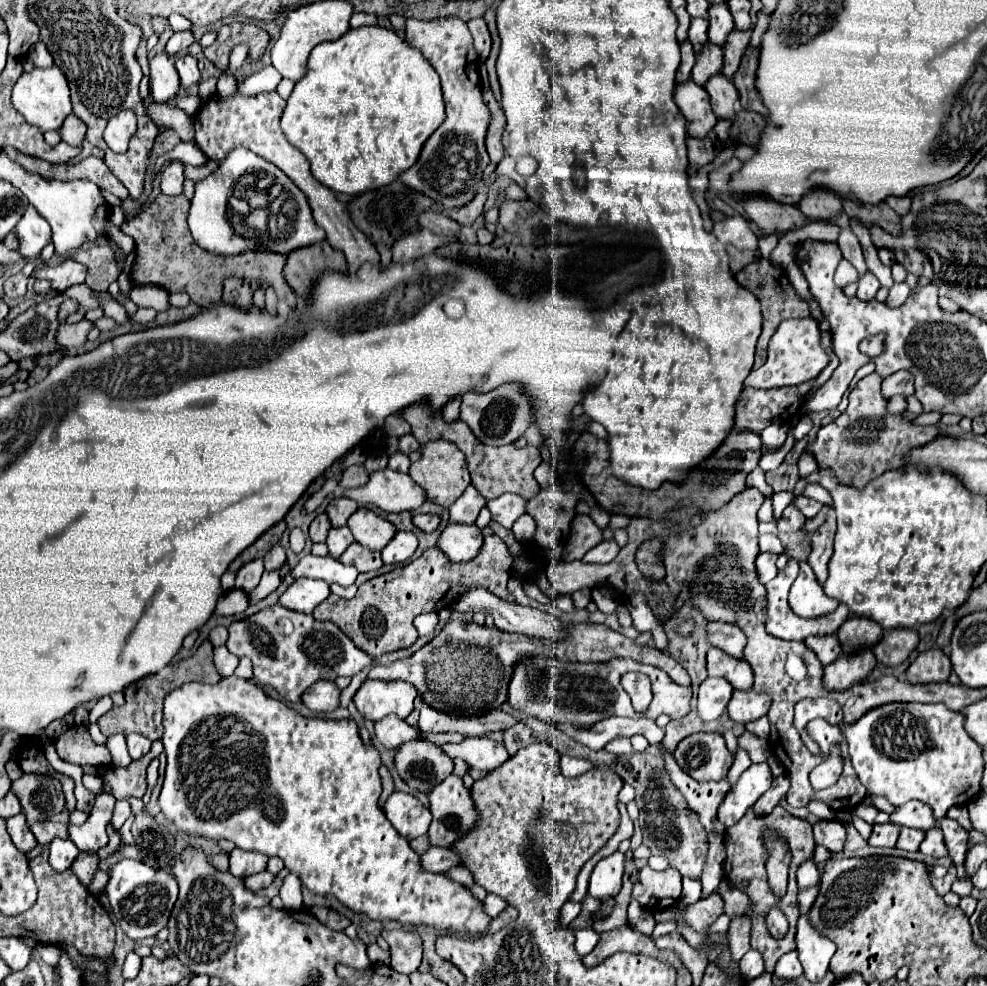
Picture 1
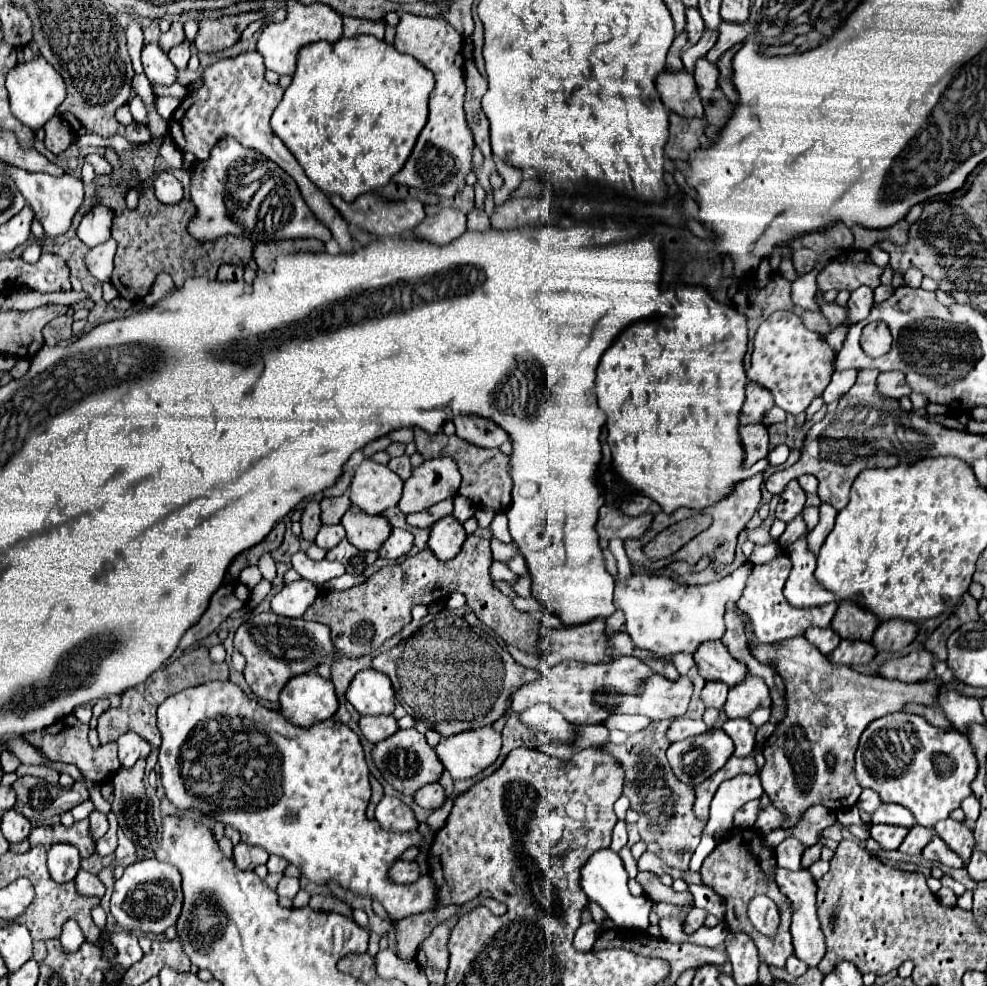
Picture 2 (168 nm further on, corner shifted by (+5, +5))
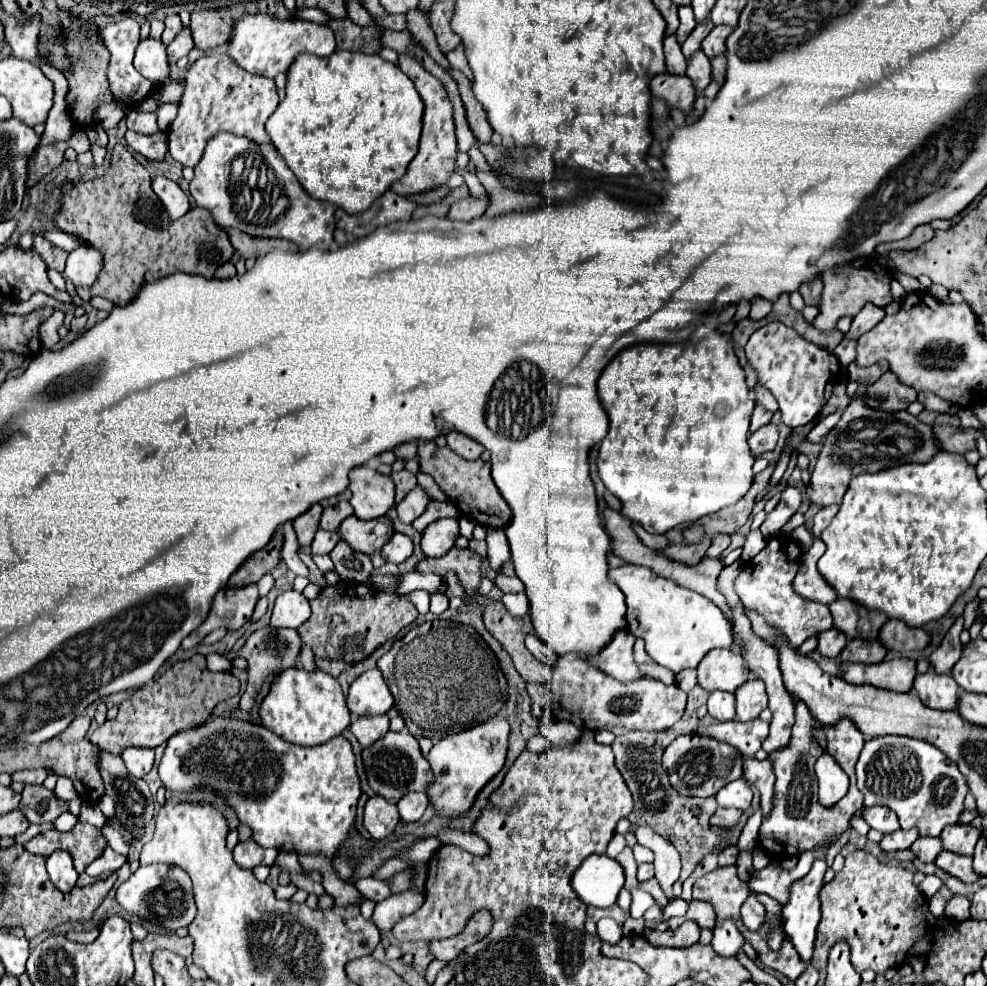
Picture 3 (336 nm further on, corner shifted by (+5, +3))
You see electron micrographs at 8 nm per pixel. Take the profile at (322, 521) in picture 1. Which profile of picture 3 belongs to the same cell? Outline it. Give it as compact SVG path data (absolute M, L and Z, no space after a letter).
M314 503L306 513L302 513L300 517L294 519L294 529L298 535L298 543L310 545L314 539L314 533L318 531L318 521L320 521L320 513L322 513L322 505Z

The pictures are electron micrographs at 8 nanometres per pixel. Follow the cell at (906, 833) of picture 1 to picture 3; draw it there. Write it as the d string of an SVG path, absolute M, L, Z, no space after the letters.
M918 837L910 849L914 851L914 855L920 861L928 863L928 861L934 861L938 857L938 853L942 851L942 841L940 841L940 837Z

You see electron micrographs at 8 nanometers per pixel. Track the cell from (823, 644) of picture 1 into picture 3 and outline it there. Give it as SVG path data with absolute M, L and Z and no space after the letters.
M832 627L828 631L818 633L818 651L826 657L838 657L838 653L844 649L846 641L848 641L846 635Z

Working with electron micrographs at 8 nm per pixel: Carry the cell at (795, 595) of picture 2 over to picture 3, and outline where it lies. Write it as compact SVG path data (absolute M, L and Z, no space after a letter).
M816 539L814 545L802 555L802 561L800 561L800 569L796 573L796 579L794 579L794 591L808 599L808 601L816 601L816 603L824 603L824 605L830 605L834 599L822 599L822 597L838 597L836 591L824 581L824 577L818 573L816 569L816 563L818 559L822 557L826 545L822 539Z

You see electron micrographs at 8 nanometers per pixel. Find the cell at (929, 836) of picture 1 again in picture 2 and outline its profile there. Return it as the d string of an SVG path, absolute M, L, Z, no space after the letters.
M934 837L928 843L928 847L922 851L922 857L930 859L930 861L938 861L938 863L952 867L952 869L964 869L966 867L966 863L954 851L950 851L950 847L946 847L946 843L940 837Z

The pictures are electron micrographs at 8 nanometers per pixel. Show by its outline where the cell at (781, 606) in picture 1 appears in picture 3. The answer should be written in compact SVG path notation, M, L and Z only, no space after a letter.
M780 533L768 539L768 545L754 559L744 563L744 569L736 579L736 593L742 597L744 607L760 613L766 619L766 623L774 627L778 633L782 633L794 649L800 647L808 637L832 629L832 613L826 605L806 601L792 591L792 579L798 571L798 561L798 545L794 545L794 541L790 541L788 535Z

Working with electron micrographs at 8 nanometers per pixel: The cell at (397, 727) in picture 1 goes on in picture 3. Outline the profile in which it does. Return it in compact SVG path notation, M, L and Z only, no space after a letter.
M388 715L358 717L356 721L350 723L350 731L356 735L356 739L362 747L368 747L388 733L388 725L390 725Z

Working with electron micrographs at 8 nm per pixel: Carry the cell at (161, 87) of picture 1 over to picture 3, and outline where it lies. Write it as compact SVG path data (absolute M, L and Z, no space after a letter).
M152 37L142 39L136 57L134 57L134 67L152 83L162 83L170 77L170 65L166 59L166 47L162 41L156 41Z

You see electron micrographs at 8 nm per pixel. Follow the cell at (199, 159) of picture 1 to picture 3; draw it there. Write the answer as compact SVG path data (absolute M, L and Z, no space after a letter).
M44 231L42 233L44 235L44 239L48 239L50 243L54 243L54 245L58 245L58 247L62 247L62 249L66 249L68 253L70 251L74 251L76 247L82 247L82 245L86 245L86 241L80 237L80 235L72 235L72 233L66 233L66 231Z

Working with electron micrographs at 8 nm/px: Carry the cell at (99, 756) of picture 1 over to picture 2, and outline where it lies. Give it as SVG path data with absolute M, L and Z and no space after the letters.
M68 715L64 719L60 719L58 723L54 723L52 727L44 729L44 731L36 731L36 733L28 733L24 735L24 741L28 741L34 749L42 751L50 761L58 761L58 763L72 763L76 765L82 775L86 779L90 779L96 785L102 785L106 781L110 781L110 777L118 771L120 763L118 763L118 751L116 751L116 743L106 743L100 745L98 749L94 749L88 743L88 725L80 723L74 715Z

